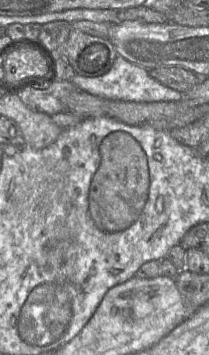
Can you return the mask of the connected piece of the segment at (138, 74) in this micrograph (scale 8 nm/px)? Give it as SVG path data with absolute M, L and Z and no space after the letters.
M117 55L110 70L102 76L85 77L76 74L71 81L77 89L91 95L126 102L178 102L183 98L183 93L171 89L150 76L149 70L140 67Z

